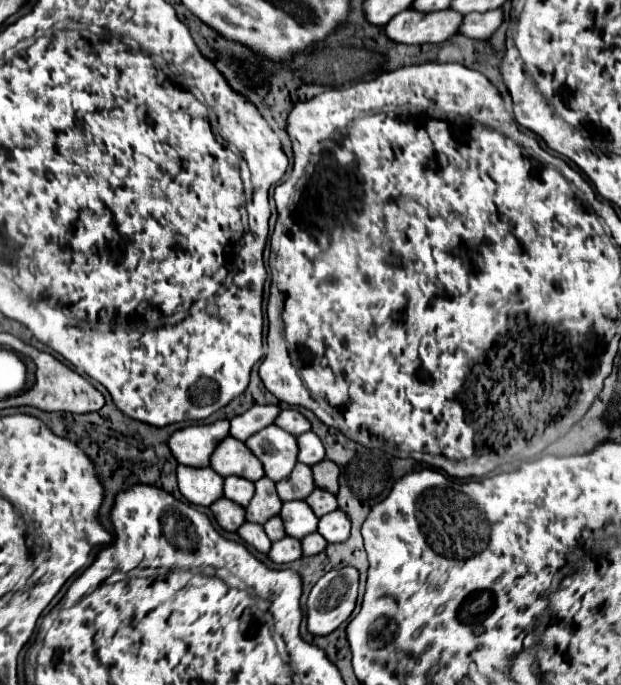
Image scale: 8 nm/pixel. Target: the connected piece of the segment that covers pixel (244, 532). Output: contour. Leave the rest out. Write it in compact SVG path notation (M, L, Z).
M244 523L240 529L238 529L238 533L240 533L240 537L248 543L248 545L252 545L252 547L256 547L258 551L262 551L262 553L268 553L270 551L270 539L268 539L268 535L262 531L262 525L258 525L258 523Z

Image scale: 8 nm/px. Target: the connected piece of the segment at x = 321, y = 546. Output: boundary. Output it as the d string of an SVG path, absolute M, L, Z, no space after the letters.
M310 533L310 535L306 535L304 539L302 539L302 553L304 555L318 555L318 553L322 553L324 549L326 549L326 539L322 539L322 535L318 535L318 533Z

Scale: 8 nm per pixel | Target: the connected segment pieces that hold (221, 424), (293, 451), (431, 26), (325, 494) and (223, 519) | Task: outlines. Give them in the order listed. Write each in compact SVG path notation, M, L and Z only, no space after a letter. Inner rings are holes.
M220 419L212 425L190 425L178 429L168 439L168 447L178 463L190 467L206 467L210 465L210 455L218 447L222 439L230 433L230 421Z
M270 425L254 433L246 445L262 461L266 477L280 481L288 477L298 463L298 441L288 431L280 431L278 425Z
M412 7L398 13L386 25L386 35L392 41L406 45L422 45L422 43L442 43L458 33L464 15L458 15L454 9L420 13Z
M316 489L308 499L306 503L312 507L312 511L322 517L334 509L338 509L338 501L336 501L336 495L330 493L330 491L322 491L322 489Z
M222 497L216 503L212 503L212 513L216 521L226 529L226 531L236 531L244 521L246 521L246 509L238 507L238 503L230 503L230 499Z

